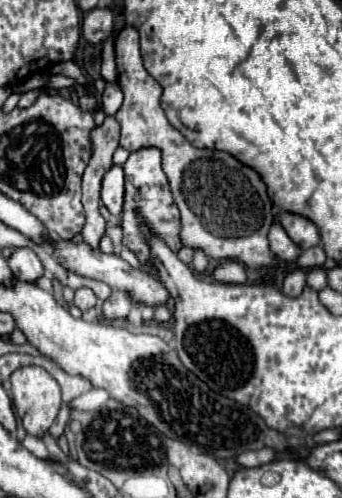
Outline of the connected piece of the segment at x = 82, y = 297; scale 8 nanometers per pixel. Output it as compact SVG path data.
M80 287L80 289L76 291L76 295L74 295L74 305L76 305L78 309L82 309L82 311L94 307L94 305L96 305L96 295L94 295L94 291L88 289L88 287Z

